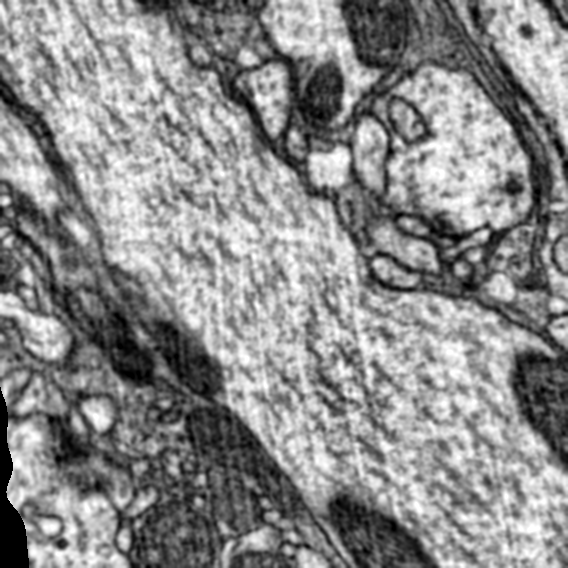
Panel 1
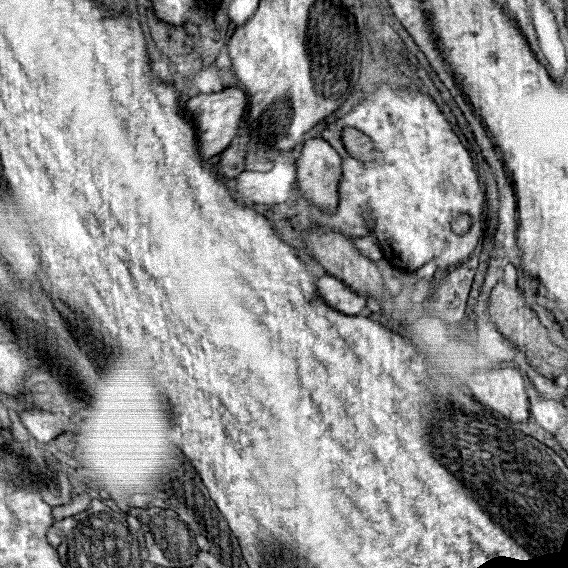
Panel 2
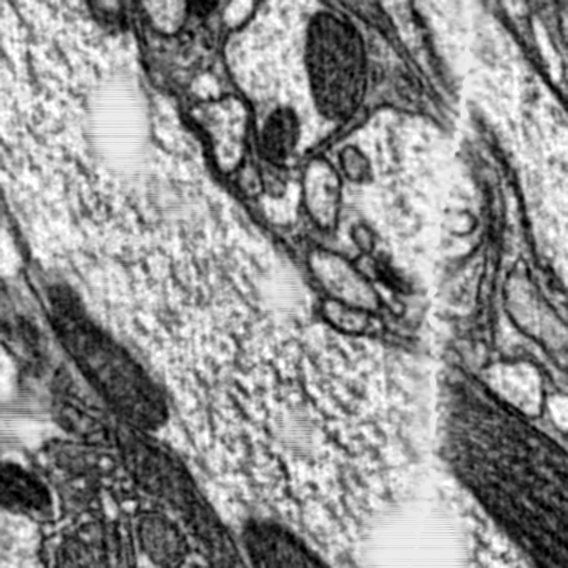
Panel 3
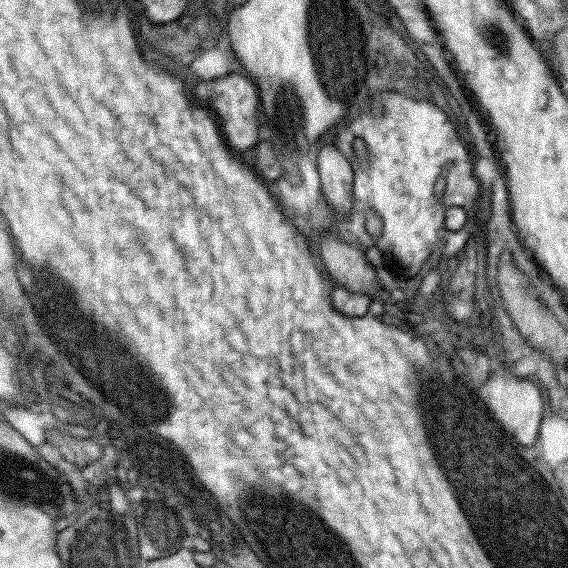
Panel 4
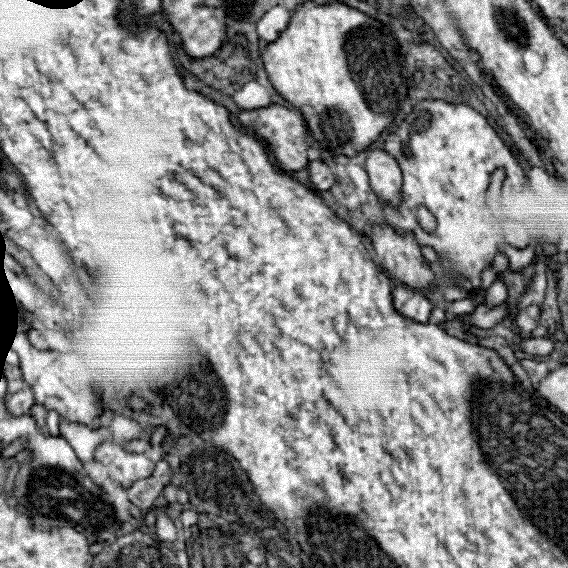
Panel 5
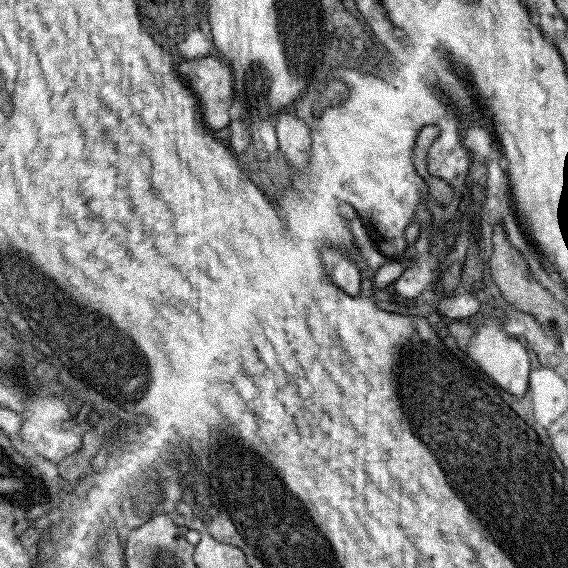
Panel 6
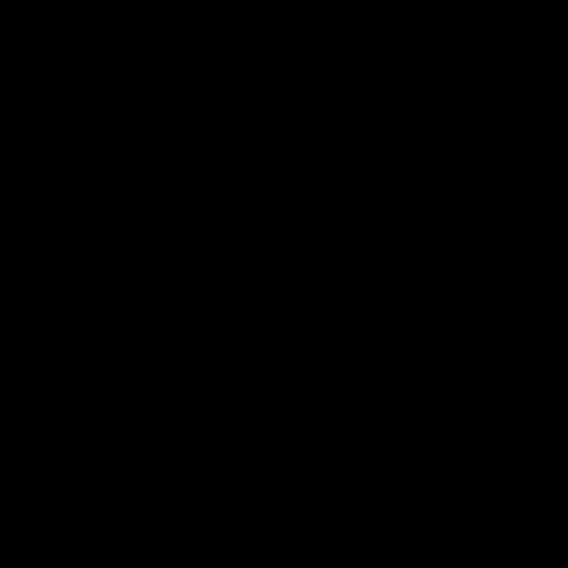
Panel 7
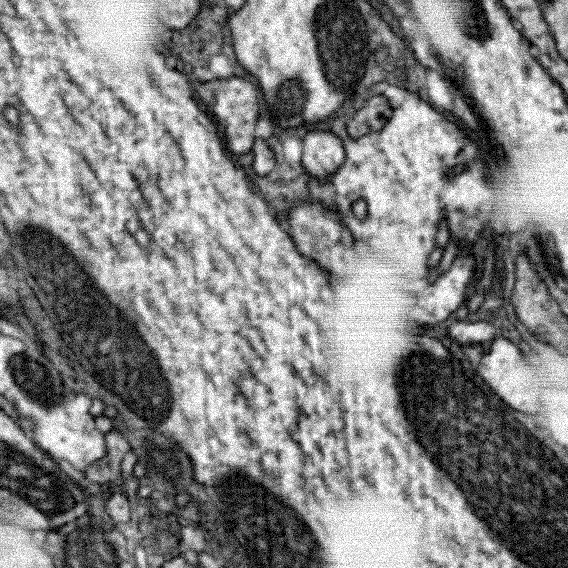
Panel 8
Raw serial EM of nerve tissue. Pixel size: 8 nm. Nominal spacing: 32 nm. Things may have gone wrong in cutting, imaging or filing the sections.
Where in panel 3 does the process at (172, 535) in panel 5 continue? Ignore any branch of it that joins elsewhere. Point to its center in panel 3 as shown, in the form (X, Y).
(112, 512)

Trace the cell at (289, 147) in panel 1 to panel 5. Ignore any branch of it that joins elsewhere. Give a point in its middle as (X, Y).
(321, 174)

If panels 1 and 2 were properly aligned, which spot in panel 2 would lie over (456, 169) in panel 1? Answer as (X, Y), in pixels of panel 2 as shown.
(413, 198)

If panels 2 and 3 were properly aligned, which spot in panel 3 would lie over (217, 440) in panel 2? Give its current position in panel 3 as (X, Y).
(204, 433)

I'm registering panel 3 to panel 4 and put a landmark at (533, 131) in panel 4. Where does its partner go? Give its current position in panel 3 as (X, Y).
(531, 128)

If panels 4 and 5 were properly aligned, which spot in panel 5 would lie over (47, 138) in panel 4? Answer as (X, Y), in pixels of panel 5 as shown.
(94, 156)

